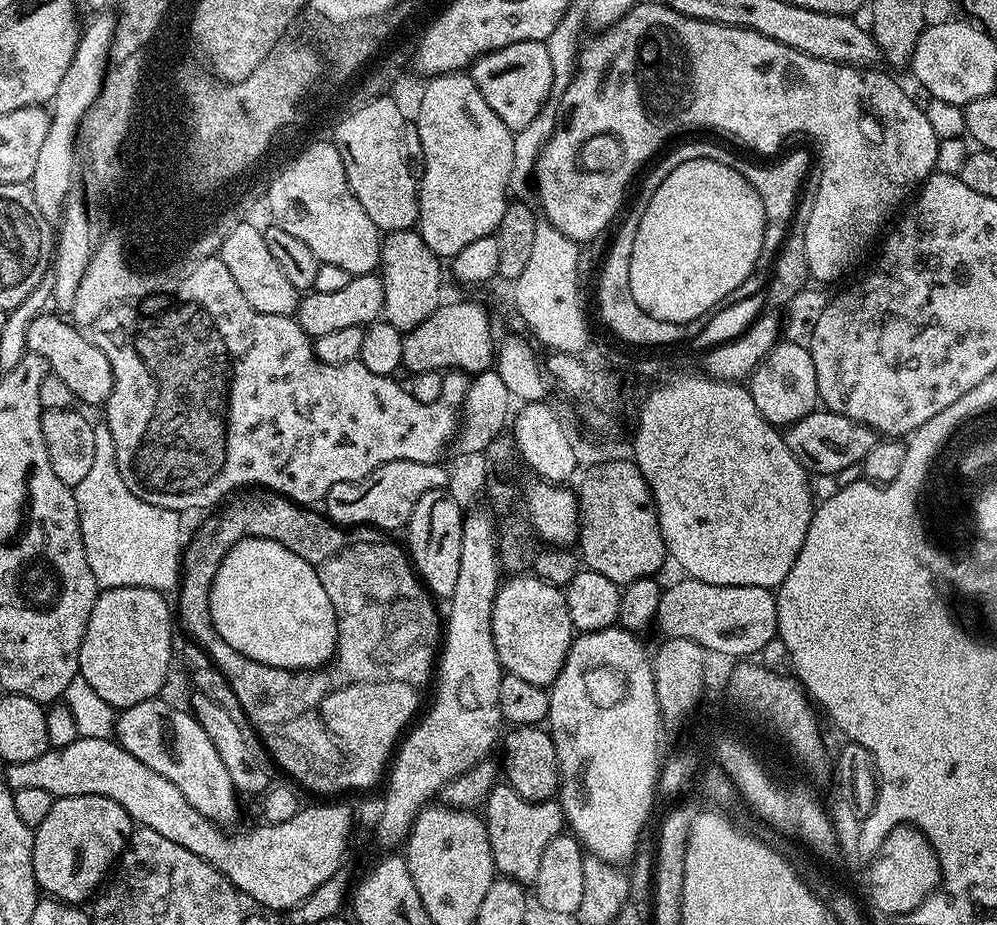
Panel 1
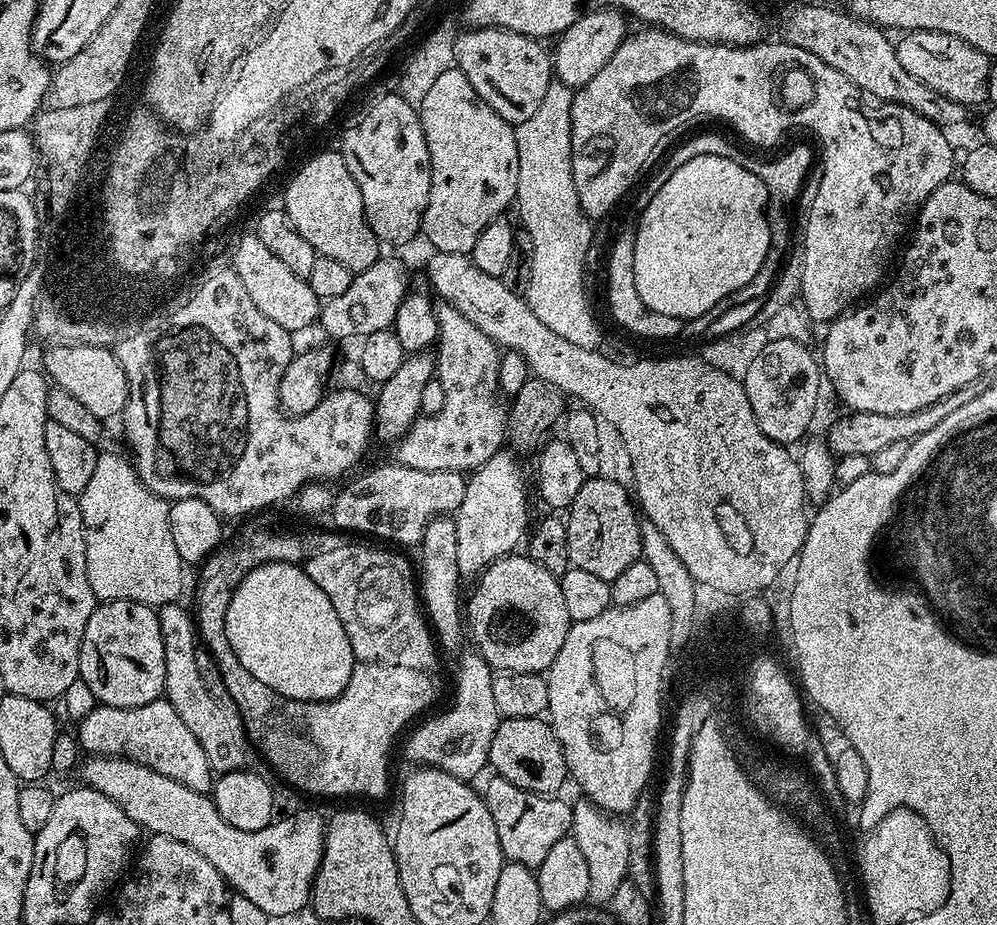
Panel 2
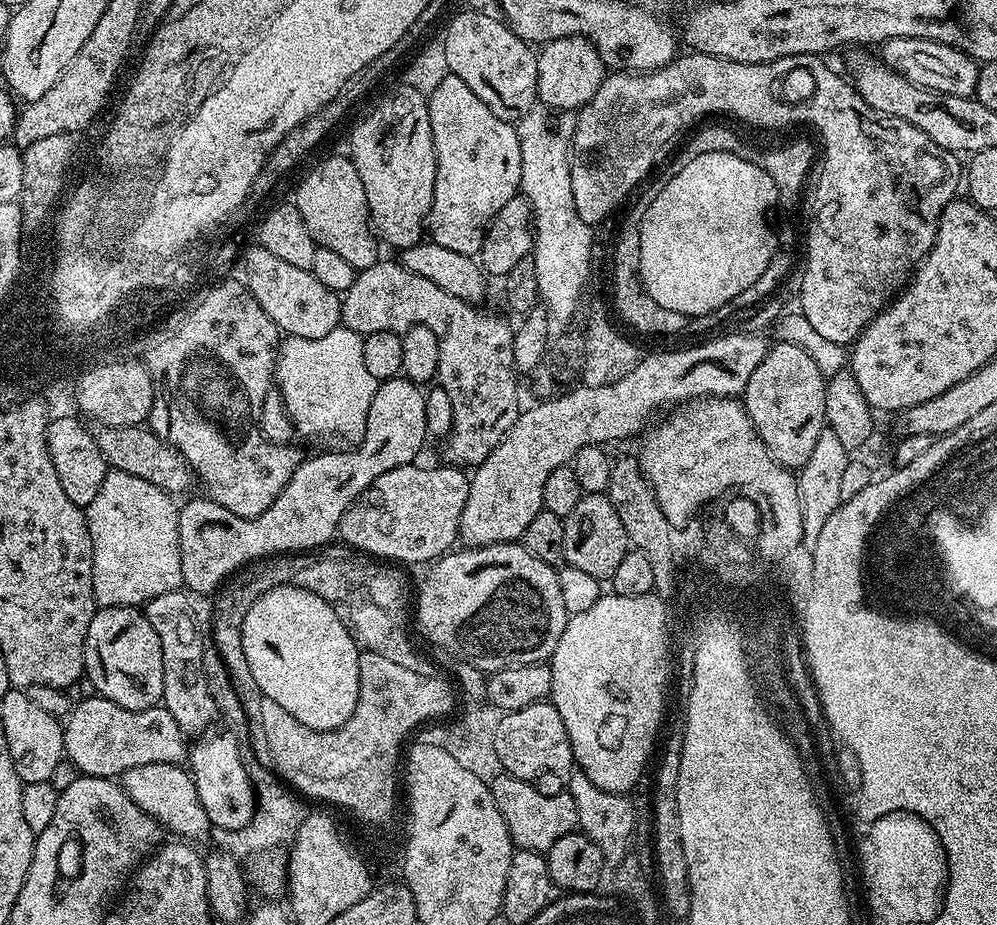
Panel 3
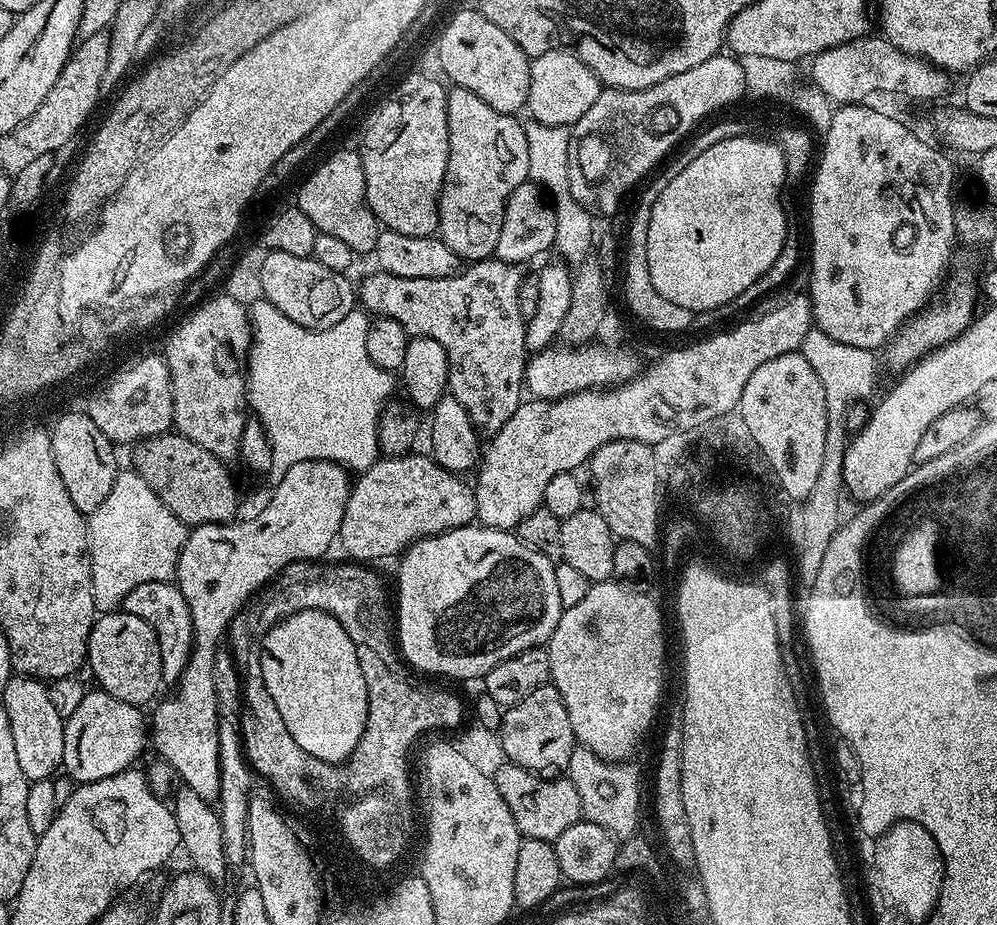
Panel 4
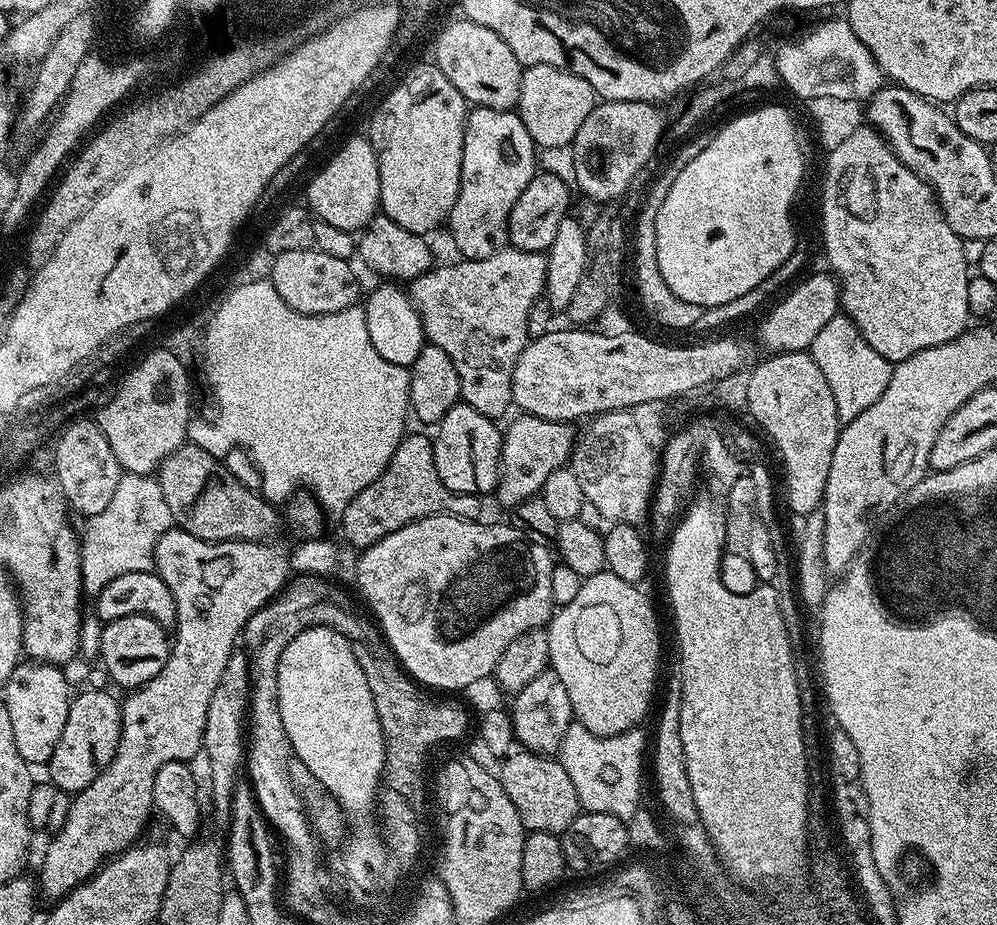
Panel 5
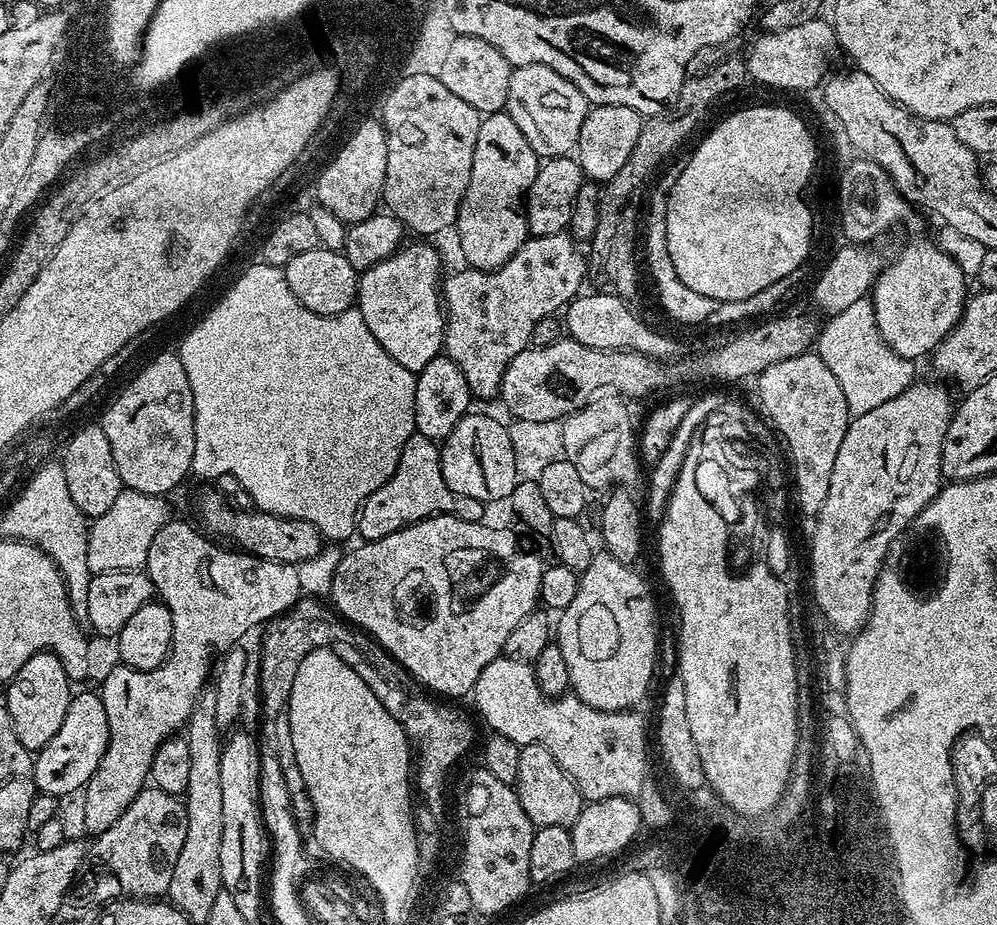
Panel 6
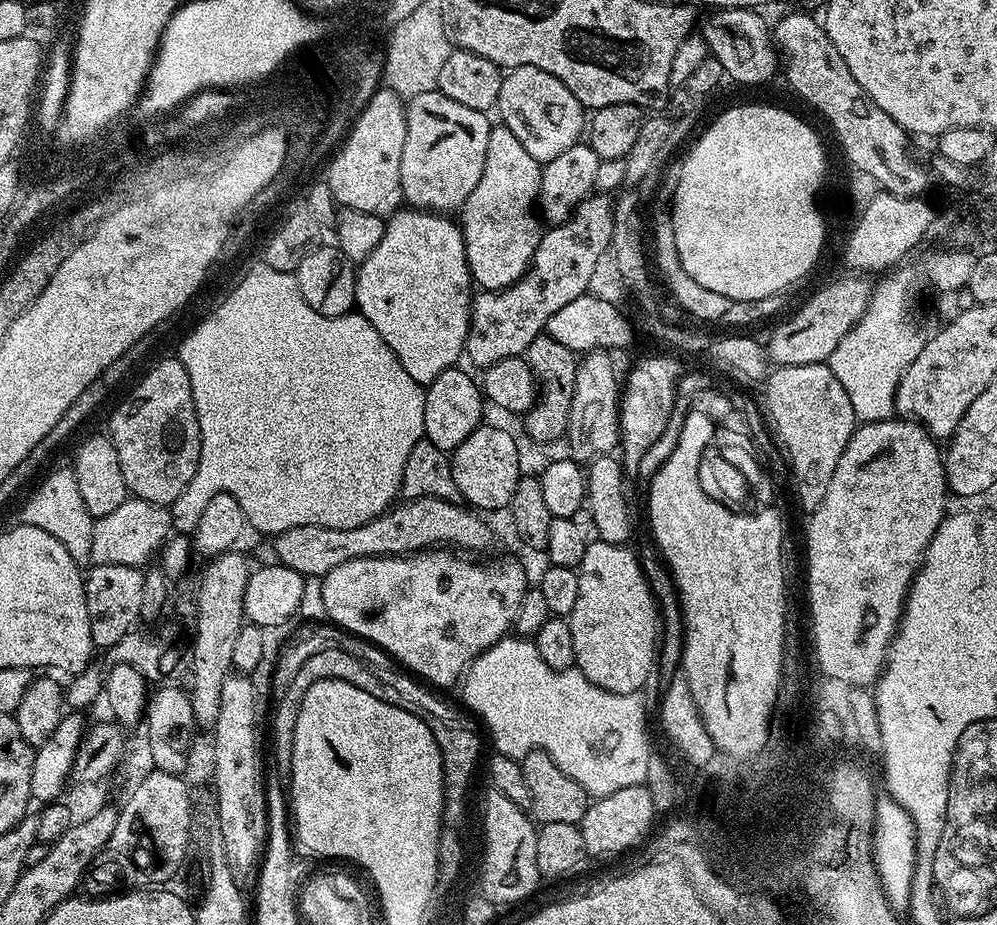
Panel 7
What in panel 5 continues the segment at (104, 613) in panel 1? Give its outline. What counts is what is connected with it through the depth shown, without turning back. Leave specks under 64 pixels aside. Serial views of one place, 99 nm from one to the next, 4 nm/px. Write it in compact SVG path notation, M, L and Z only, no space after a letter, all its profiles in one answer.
M127 616L104 624L98 660L99 663L104 663L104 668L114 683L121 684L124 690L135 690L150 682L150 678L154 678L154 674L166 666L169 647L169 633L158 622L154 622L154 618Z

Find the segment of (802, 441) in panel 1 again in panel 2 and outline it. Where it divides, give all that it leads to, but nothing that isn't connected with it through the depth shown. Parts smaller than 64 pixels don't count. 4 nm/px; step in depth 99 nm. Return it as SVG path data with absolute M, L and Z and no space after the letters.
M975 387L963 388L922 410L914 410L914 414L866 414L865 412L849 411L844 414L848 416L834 421L829 426L828 432L826 432L829 449L836 458L842 458L842 456L871 458L874 454L878 454L878 450L892 445L893 442L911 442L917 440L922 434L926 434L926 430L934 430L934 426L938 426L938 422L945 421L960 406L966 406L966 402L973 400L976 393Z

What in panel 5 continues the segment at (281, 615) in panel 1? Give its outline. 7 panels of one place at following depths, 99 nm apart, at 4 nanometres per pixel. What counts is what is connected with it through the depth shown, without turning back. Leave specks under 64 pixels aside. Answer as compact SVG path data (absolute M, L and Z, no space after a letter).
M314 626L302 630L298 634L298 638L294 638L290 642L290 646L286 646L286 650L282 650L280 661L278 662L278 698L274 701L274 707L282 718L282 726L284 733L289 736L292 744L292 750L295 759L304 763L304 768L341 804L339 806L350 817L368 818L371 812L378 804L378 789L382 784L384 774L384 734L382 722L379 721L378 710L374 706L374 694L370 692L370 685L366 682L366 676L363 674L362 666L358 664L358 659L354 658L354 650L352 649L353 641L347 636L343 636L338 630L327 628L326 626Z

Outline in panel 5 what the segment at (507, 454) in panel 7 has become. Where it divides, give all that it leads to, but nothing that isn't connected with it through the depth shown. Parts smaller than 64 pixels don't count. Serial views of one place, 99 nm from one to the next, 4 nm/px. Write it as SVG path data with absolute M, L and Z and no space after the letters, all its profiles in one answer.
M463 402L456 404L435 425L436 436L431 437L434 450L434 466L442 486L451 492L461 492L471 496L487 497L495 493L496 483L500 481L500 455L502 454L502 428L486 414L478 414L474 406Z

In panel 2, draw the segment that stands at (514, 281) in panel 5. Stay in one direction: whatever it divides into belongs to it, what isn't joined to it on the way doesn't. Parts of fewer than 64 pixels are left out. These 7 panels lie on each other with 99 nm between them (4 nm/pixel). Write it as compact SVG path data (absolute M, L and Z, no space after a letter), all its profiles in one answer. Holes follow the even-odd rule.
M378 259L374 266L366 266L366 270L355 273L350 287L343 294L338 294L338 298L330 298L321 303L319 327L324 327L325 334L336 340L352 340L355 336L363 338L378 334L378 330L391 328L400 301L409 291L408 276L403 266L396 260ZM441 303L436 309L436 317L442 322L453 320L460 332L468 332L468 348L460 348L456 356L452 356L444 364L444 389L446 390L446 402L442 410L433 416L421 415L409 432L395 445L395 463L405 464L418 470L450 470L451 472L463 472L471 474L476 469L490 462L494 454L501 451L506 444L508 430L509 409L506 407L505 397L500 391L500 357L501 349L474 322L470 322L465 316L460 316L454 306Z

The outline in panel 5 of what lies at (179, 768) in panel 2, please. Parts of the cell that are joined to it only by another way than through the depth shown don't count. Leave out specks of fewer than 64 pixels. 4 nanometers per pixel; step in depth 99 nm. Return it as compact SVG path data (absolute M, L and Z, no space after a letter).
M84 692L69 703L62 738L46 766L49 781L59 791L81 792L113 760L120 741L120 706L121 701L108 692Z

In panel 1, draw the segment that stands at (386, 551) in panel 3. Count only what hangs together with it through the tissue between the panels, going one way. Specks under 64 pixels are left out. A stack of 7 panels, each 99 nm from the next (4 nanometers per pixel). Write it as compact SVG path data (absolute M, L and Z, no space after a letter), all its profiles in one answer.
M395 460L378 466L373 472L366 474L366 478L330 486L330 490L324 495L322 508L329 520L341 526L369 524L372 528L403 529L412 517L416 504L426 493L448 487L449 469L443 463L423 464Z

